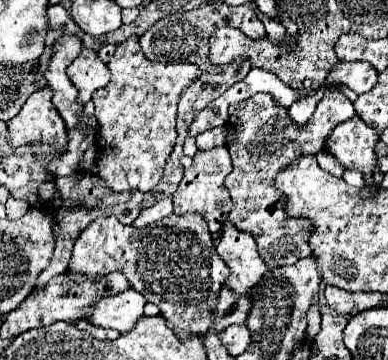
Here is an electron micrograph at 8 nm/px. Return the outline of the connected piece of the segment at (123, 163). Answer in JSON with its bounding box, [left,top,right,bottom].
[92,36,200,192]

